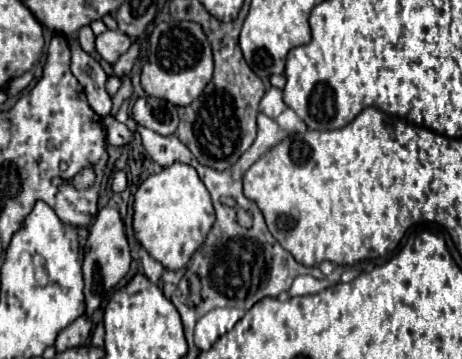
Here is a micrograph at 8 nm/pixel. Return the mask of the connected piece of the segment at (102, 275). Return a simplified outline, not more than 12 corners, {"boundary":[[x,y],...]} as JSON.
{"boundary":[[102,208],[84,248],[86,314],[130,268],[116,208]]}

